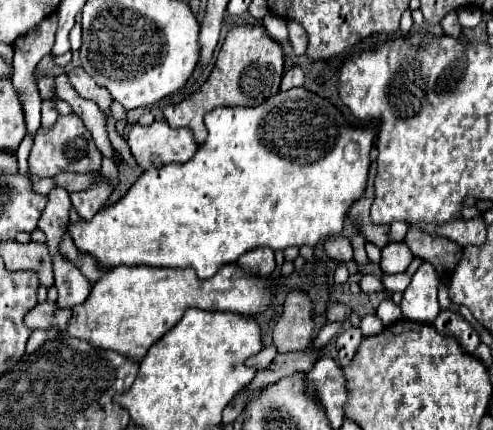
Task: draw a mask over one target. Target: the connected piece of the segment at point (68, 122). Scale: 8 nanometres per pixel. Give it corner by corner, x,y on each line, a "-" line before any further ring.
71,113
71,115
59,115
55,121
55,127
43,131
39,129
33,137
33,147
29,155
29,175
31,177
55,177
61,171
71,173
91,173
101,167
101,153
95,147
91,133
85,129
83,121

